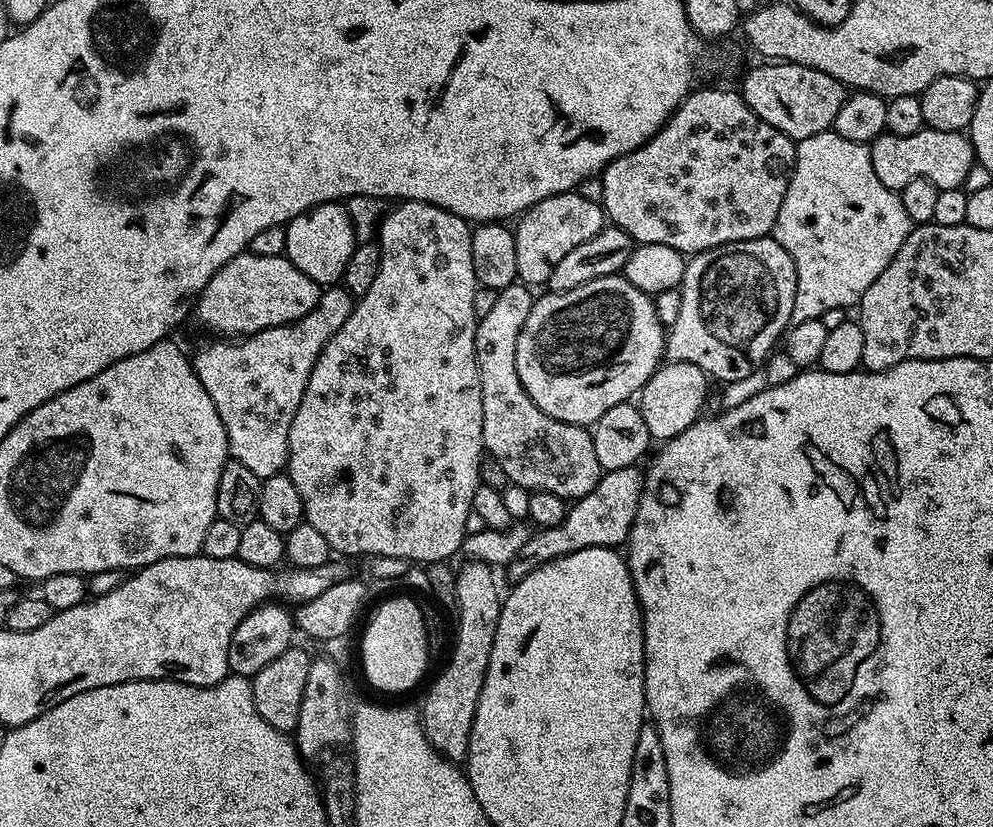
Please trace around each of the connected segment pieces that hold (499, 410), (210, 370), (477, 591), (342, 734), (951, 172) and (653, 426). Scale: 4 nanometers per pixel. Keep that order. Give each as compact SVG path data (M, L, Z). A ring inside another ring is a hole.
M519 282L497 291L494 306L489 312L479 317L476 322L476 365L480 375L482 390L482 434L484 446L489 457L496 459L498 467L504 471L505 481L509 485L524 488L529 493L545 492L557 495L565 502L575 502L590 494L601 478L602 469L598 462L598 454L594 454L594 442L591 431L578 424L567 424L561 420L550 418L526 394L522 382L518 378L516 365L516 343L522 326L526 326L526 318L530 318L530 310L534 303L533 289Z
M328 286L321 291L318 306L314 306L314 310L310 310L310 314L302 319L245 336L239 342L232 338L213 339L213 344L198 349L196 356L194 352L191 357L198 382L206 386L206 394L210 394L210 402L214 402L218 410L218 418L222 418L231 459L242 462L242 466L248 467L262 482L271 476L281 475L287 469L290 422L294 422L298 402L302 402L310 370L314 370L318 354L322 354L326 342L330 342L338 326L350 318L353 303L354 298L343 286Z
M464 562L456 572L455 611L460 611L456 620L456 641L452 644L452 653L448 656L448 665L436 676L436 681L428 688L424 696L424 708L419 709L420 721L424 723L424 733L433 748L446 760L460 762L468 755L470 730L478 706L478 694L482 694L482 682L486 678L486 666L490 662L490 650L494 646L494 630L498 630L502 592L496 589L493 569L479 562Z
M316 656L315 659L312 661L312 665L310 666L310 674L306 674L306 690L302 690L302 710L298 710L298 722L296 723L296 727L294 729L294 743L296 746L297 753L305 761L311 762L311 760L316 760L321 756L321 758L327 757L329 753L333 750L339 749L336 748L339 744L347 745L350 740L350 724L349 721L346 719L346 708L344 712L344 680L340 677L340 668L338 665L335 664L334 661L331 660L328 656Z
M923 127L918 134L893 136L885 134L870 145L874 174L882 186L899 190L914 178L926 178L934 182L940 190L963 188L966 174L970 174L972 165L977 163L976 151L972 149L971 139L964 132L947 132Z
M690 362L661 363L656 373L644 383L638 393L638 407L646 430L650 430L653 441L672 440L696 420L701 419L704 399L708 396L710 378L698 366Z

